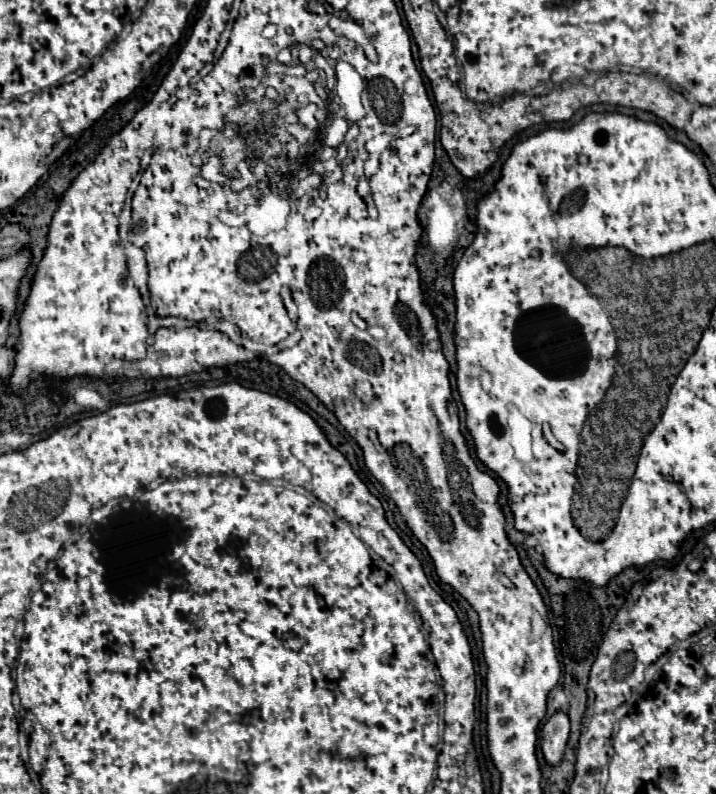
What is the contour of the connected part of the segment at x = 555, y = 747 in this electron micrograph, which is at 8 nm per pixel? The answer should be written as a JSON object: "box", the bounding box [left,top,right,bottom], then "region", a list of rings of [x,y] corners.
{"box":[540,712,570,766],"region":[[[556,712],[542,728],[540,736],[540,748],[544,754],[546,764],[558,766],[564,758],[564,750],[568,744],[568,734],[570,734],[570,722],[564,712]]]}

